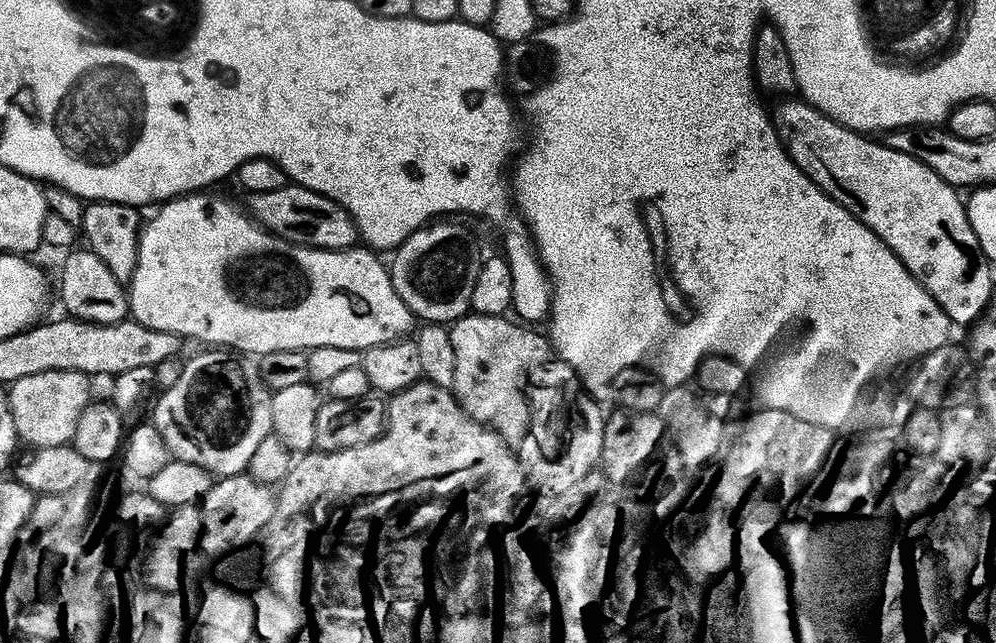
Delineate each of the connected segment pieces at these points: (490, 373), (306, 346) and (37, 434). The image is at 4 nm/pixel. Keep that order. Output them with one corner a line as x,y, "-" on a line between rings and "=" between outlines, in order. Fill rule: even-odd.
465,314
459,320
452,321
448,328
450,342
454,345
454,382
451,386
451,393
456,401
474,418
478,423
497,432
499,436
502,430
498,430
498,386
506,386
506,392
514,392
512,384
512,372
520,362
526,362
530,356
536,356
536,348
544,348
548,339
547,335
535,332
535,327
525,326
523,323
515,322
511,324
507,315
503,316
478,316
475,314
=
207,191
190,192
187,196
176,196
172,200
163,201
155,209
152,217
143,221
138,235
140,241
136,247
136,258
132,266
130,283
126,288
128,310
131,319
137,320
142,326
154,330
166,330
170,334
178,334
181,338
188,336
192,340
201,340
204,346
219,346
221,349
232,349
241,354
251,354
259,358
277,352
278,350
298,350
303,352
318,346
342,346
363,350
373,348
379,344
390,344
394,340
407,337
413,331
414,317
412,311
398,298
398,294
392,285
392,279
388,277
385,261
380,261
375,251
364,246
342,248
335,252
325,248
301,248
293,246
290,242
281,239
280,236
267,232
260,227
251,215
243,207
231,204
220,196
208,196
=
43,372
15,380
7,393
17,437
34,448
69,443
78,426
78,418
82,418
82,410
86,410
90,402
88,383
89,377
82,372

